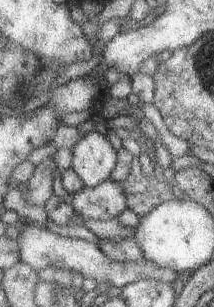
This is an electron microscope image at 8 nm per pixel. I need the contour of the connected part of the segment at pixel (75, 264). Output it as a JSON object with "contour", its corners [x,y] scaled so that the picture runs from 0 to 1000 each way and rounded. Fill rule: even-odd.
{"contour":[[[121,720],[121,739],[89,759],[75,782],[98,808],[98,847],[145,860],[173,883],[229,866],[285,876],[369,886],[393,906],[439,909],[453,922],[514,919],[528,932],[579,938],[621,919],[720,909],[785,922],[846,906],[879,919],[893,899],[907,899],[916,879],[874,879],[869,889],[832,893],[822,879],[738,866],[710,853],[682,860],[626,860],[621,853],[528,853],[500,827],[453,795],[407,788],[374,775],[299,775],[280,762],[252,762],[243,749],[150,736]]]}

